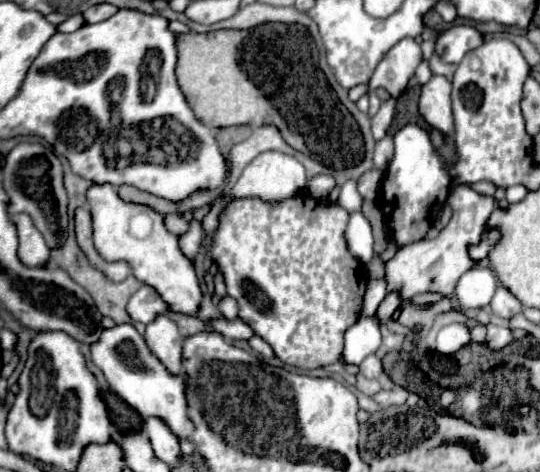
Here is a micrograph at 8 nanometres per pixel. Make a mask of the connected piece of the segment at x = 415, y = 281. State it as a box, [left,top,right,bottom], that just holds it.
[386,186,496,302]

